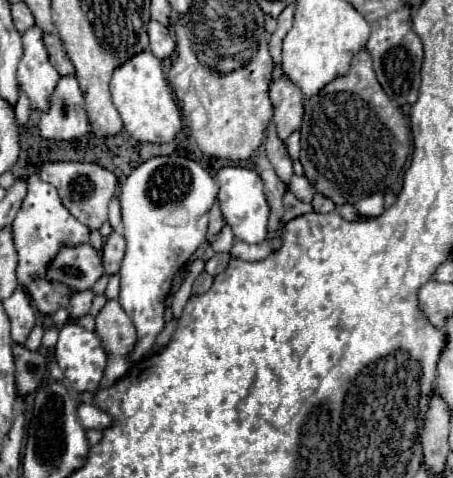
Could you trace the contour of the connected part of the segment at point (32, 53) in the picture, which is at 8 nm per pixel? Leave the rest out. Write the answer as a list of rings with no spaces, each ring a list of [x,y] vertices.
[[[35,25],[23,35],[23,57],[17,67],[17,81],[21,91],[27,93],[31,101],[31,109],[47,111],[49,97],[59,81],[59,73],[51,65],[45,45],[43,45],[43,31]]]

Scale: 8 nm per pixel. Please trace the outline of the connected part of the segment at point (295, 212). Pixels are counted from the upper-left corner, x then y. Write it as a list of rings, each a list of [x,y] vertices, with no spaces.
[[[291,191],[285,193],[285,197],[283,197],[283,205],[285,205],[283,223],[291,221],[291,219],[295,219],[295,217],[299,217],[299,215],[305,215],[305,213],[311,213],[311,211],[313,211],[313,207],[311,207],[309,203],[299,201]]]

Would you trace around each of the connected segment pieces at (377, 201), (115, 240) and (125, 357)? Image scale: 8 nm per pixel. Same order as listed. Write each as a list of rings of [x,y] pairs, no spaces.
[[[383,193],[371,195],[369,199],[361,199],[361,203],[355,205],[355,209],[365,215],[365,217],[379,217],[385,211],[385,203],[383,203]]]
[[[113,231],[107,239],[105,239],[105,245],[103,245],[103,267],[105,267],[105,273],[107,275],[115,275],[119,273],[119,267],[121,267],[121,261],[123,261],[123,255],[125,255],[125,239],[121,233]]]
[[[117,299],[107,301],[101,313],[95,317],[95,335],[107,353],[107,365],[101,379],[101,389],[119,381],[133,365],[129,353],[137,343],[133,321],[127,317]]]

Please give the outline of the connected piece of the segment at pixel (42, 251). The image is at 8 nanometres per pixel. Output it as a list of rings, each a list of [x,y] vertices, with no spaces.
[[[37,173],[29,175],[27,179],[27,195],[23,199],[23,205],[11,225],[11,237],[19,255],[17,263],[17,281],[23,285],[29,293],[29,299],[33,307],[41,315],[51,315],[61,307],[67,307],[73,291],[71,287],[65,287],[63,283],[55,281],[45,281],[45,271],[55,259],[57,251],[61,247],[73,247],[73,245],[83,245],[89,243],[89,227],[79,223],[61,203],[59,193],[53,185],[45,183],[39,179]]]

